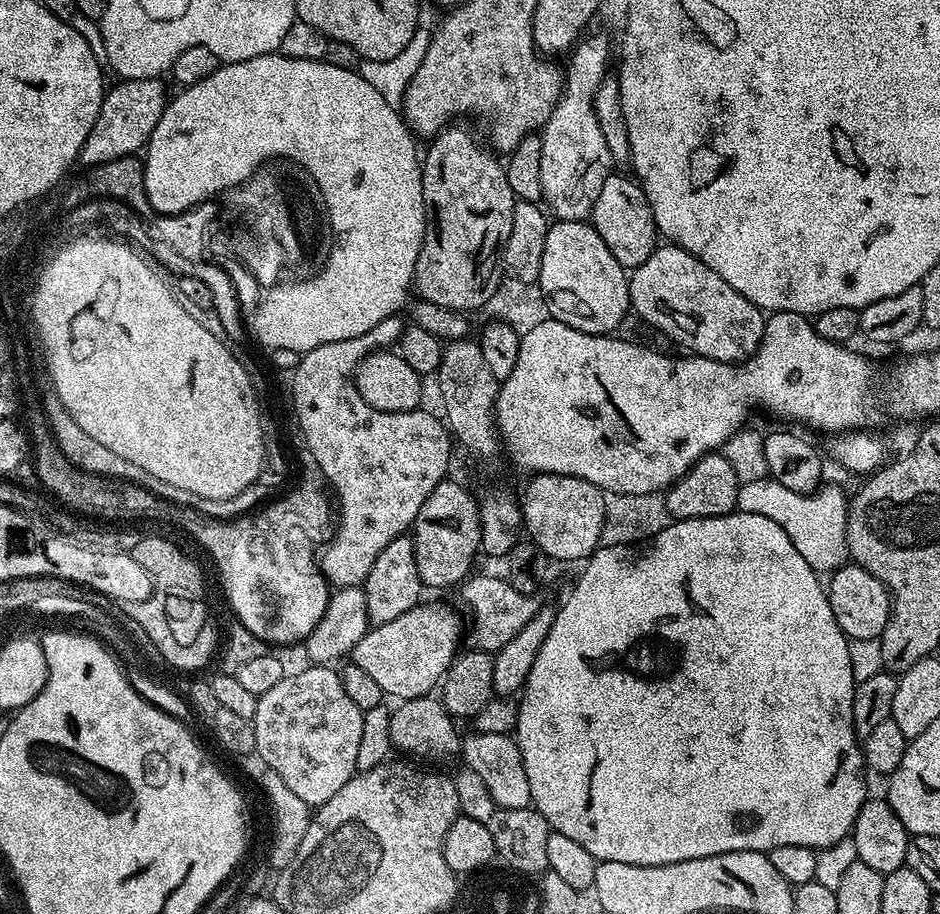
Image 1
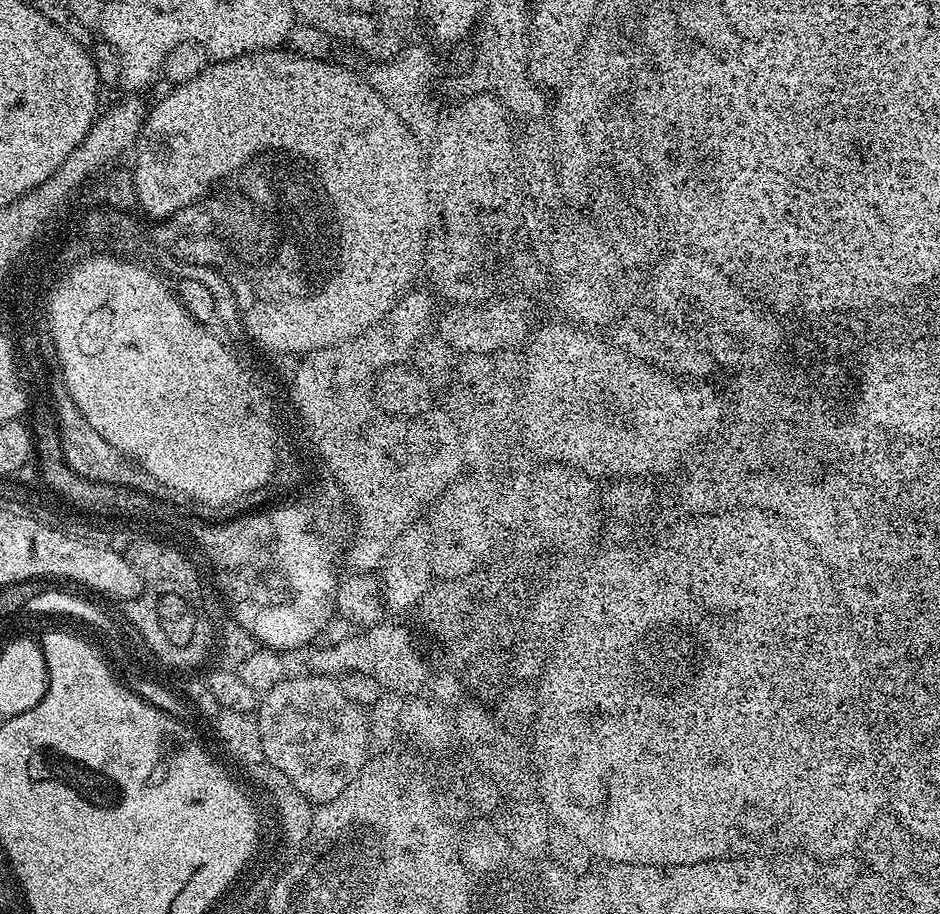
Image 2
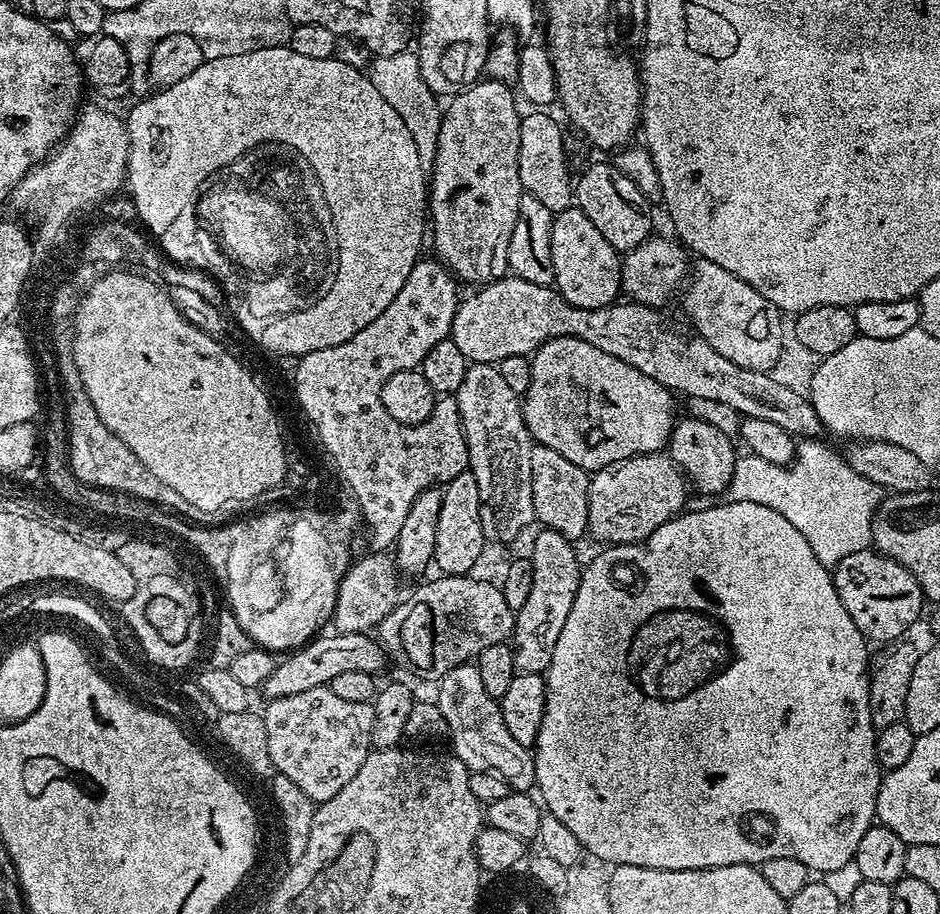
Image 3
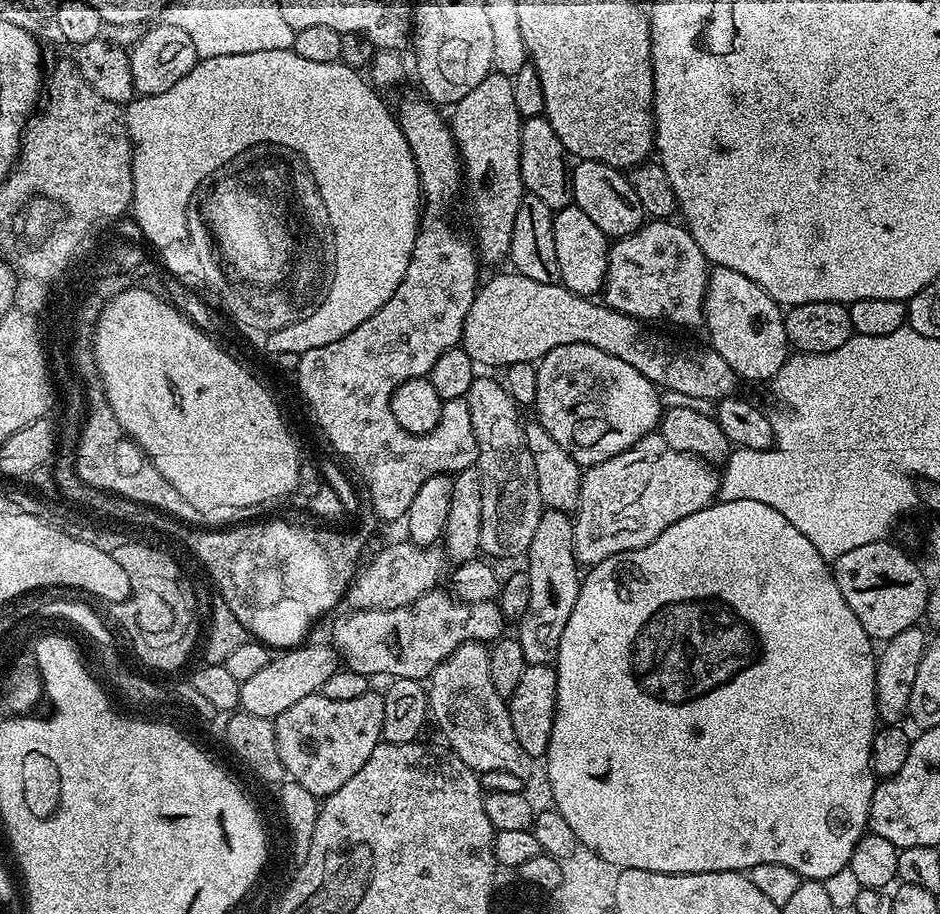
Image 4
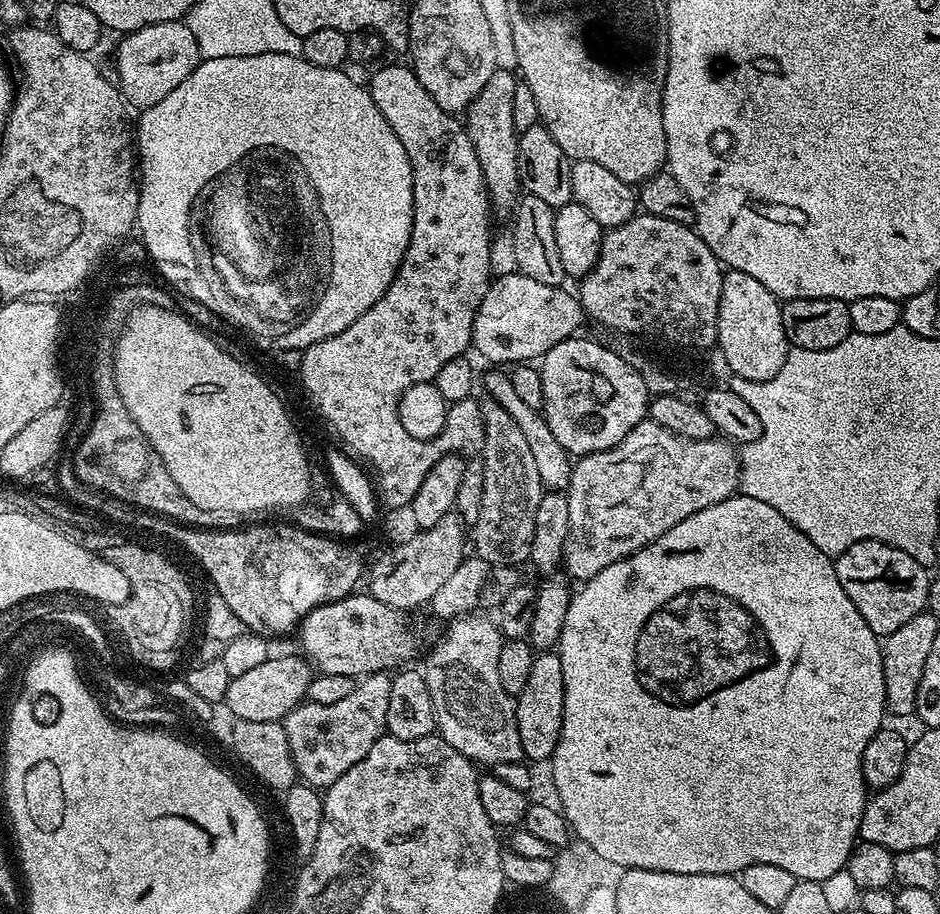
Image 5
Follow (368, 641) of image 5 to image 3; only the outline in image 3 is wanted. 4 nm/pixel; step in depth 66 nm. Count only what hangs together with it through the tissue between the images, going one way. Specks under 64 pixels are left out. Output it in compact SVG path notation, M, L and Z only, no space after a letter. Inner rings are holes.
M437 575L437 580L429 584L420 584L412 593L405 595L396 609L382 621L378 629L378 639L389 657L396 656L400 648L408 659L408 664L416 672L421 672L426 679L432 682L439 681L450 670L459 664L475 661L482 650L489 646L498 646L511 637L516 625L514 609L506 606L504 589L499 583L491 584L488 580L475 580L475 575L446 576Z

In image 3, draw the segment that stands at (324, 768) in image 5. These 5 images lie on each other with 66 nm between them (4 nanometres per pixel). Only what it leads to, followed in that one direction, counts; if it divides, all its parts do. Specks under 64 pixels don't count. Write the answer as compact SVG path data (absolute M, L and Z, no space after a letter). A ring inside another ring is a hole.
M329 685L304 690L269 701L262 715L266 722L266 736L273 769L281 776L297 783L313 803L321 804L338 794L342 787L358 774L362 762L372 750L374 724L373 703L356 703L343 700Z

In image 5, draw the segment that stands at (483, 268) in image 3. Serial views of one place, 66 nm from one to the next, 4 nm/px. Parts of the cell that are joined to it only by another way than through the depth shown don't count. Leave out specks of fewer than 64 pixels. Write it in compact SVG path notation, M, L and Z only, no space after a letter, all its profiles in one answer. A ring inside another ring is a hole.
M498 68L492 71L486 86L472 100L466 109L468 137L478 154L484 181L488 187L488 197L497 213L511 213L521 195L520 171L518 170L518 133L514 126L514 90L518 83L515 71Z

